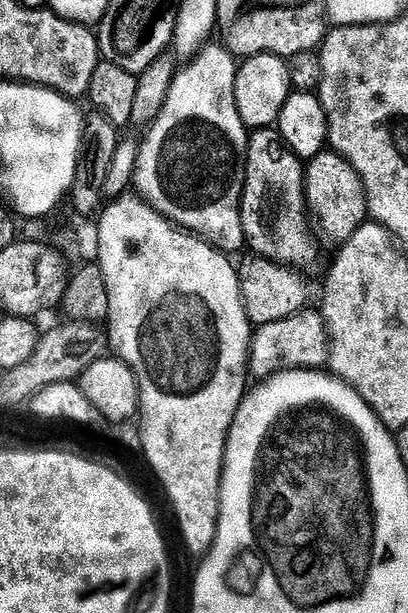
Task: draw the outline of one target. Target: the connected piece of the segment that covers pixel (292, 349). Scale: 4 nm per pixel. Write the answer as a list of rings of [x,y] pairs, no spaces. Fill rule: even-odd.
[[[302,310],[279,322],[260,325],[254,331],[249,349],[249,370],[257,378],[268,378],[276,372],[289,372],[293,368],[320,369],[328,361],[331,332],[325,327],[320,311]]]

